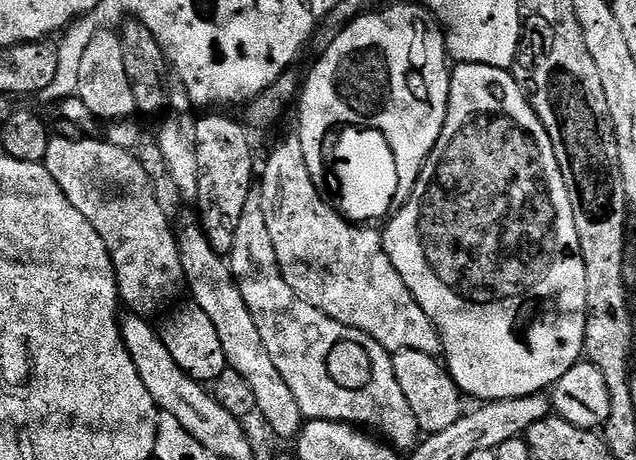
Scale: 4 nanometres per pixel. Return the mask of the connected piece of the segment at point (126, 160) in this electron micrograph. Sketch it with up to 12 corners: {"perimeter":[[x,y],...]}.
{"perimeter":[[54,135],[44,160],[149,318],[187,279],[132,151]]}

